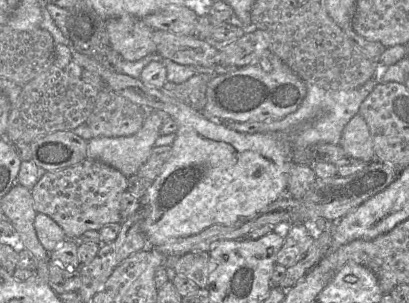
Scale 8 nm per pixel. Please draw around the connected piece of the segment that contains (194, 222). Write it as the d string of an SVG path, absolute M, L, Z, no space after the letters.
M72 49L72 52L73 61L84 69L101 76L110 90L147 111L158 109L166 112L177 123L171 155L160 174L152 181L146 194L139 200L144 215L142 231L150 246L158 246L169 240L195 235L213 225L230 226L242 223L246 218L286 193L290 155L276 136L265 133L237 132L212 121L203 111L195 110L167 95L161 89L148 87L140 79L109 70L94 58L75 49Z

